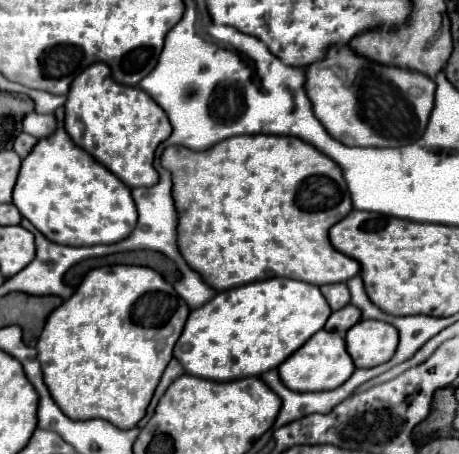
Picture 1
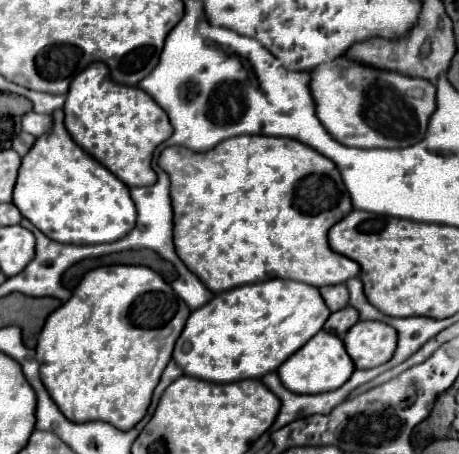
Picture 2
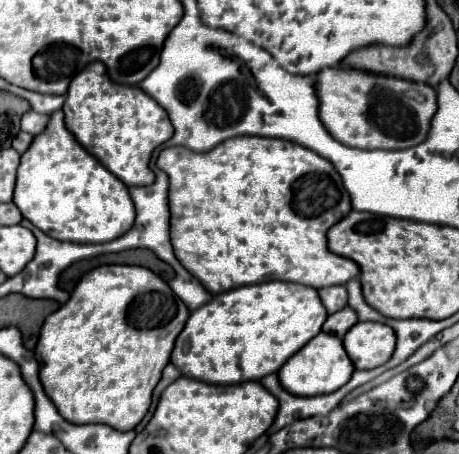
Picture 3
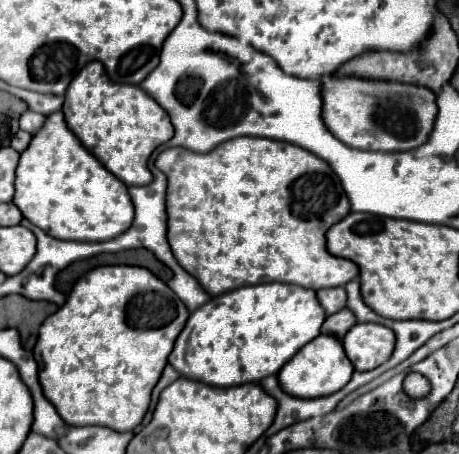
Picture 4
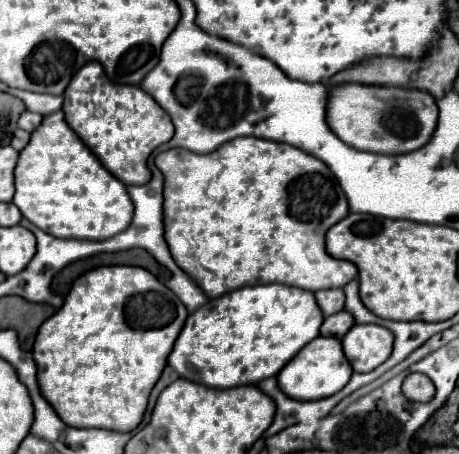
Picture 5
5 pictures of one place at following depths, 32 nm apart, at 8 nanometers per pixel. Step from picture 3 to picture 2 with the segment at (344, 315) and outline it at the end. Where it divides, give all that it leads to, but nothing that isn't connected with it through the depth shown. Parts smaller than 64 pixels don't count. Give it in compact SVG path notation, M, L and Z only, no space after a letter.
M346 306L346 308L330 314L330 318L324 324L324 330L334 332L336 336L342 338L356 322L358 322L358 312L352 306Z

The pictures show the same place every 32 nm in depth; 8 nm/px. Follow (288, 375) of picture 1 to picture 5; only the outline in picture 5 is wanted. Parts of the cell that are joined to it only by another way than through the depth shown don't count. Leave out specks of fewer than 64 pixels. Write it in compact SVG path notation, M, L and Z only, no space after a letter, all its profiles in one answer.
M318 336L316 340L308 342L276 376L280 390L292 400L320 400L336 394L342 390L352 376L352 368L342 352L340 340Z

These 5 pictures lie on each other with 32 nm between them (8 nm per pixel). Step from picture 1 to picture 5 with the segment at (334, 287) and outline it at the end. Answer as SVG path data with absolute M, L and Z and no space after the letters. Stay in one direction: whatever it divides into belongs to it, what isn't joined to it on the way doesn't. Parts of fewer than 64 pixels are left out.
M340 288L320 290L314 294L314 298L316 298L324 316L332 316L332 314L344 310L344 292Z

